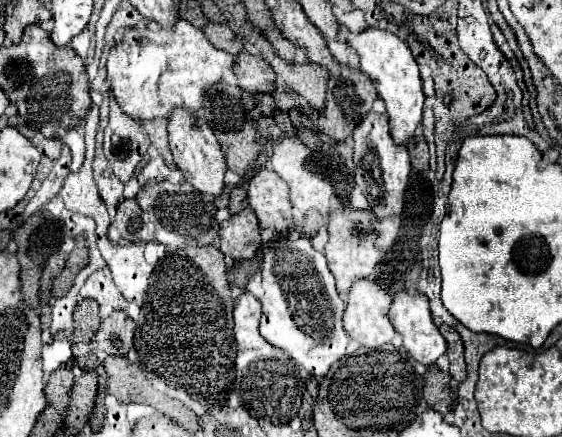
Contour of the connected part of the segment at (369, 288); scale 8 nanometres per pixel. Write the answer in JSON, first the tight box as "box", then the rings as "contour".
{"box":[344,279,396,349],"contour":[[[368,279],[356,281],[348,293],[348,305],[346,305],[346,313],[344,313],[346,333],[354,341],[358,341],[362,347],[370,347],[370,349],[376,349],[380,345],[390,343],[394,333],[396,333],[394,327],[390,325],[390,319],[388,319],[390,303],[392,303],[392,297],[390,297],[388,289],[382,287],[380,283],[374,283]]]}

